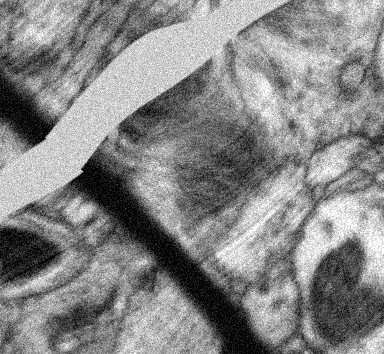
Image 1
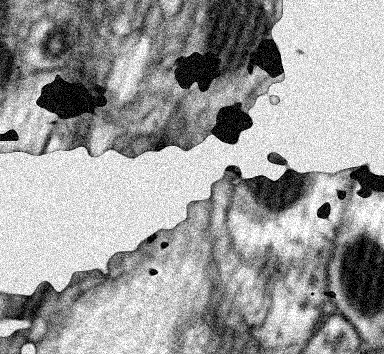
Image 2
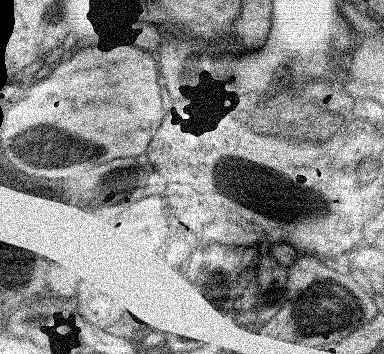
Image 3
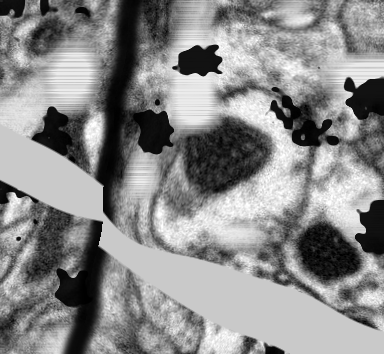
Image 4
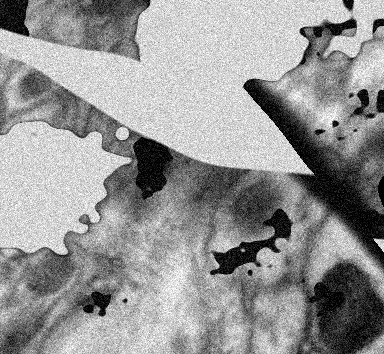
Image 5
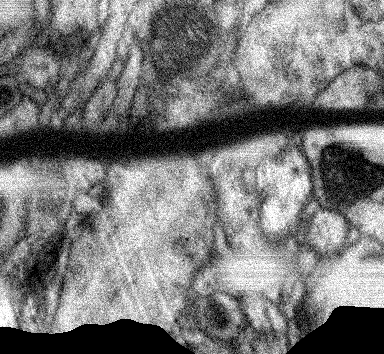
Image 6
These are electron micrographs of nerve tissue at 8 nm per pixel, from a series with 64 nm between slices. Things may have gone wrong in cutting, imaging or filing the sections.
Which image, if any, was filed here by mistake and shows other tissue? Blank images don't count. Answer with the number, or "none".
3

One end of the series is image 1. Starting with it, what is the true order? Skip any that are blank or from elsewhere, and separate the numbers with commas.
1, 6, 5, 2, 4

